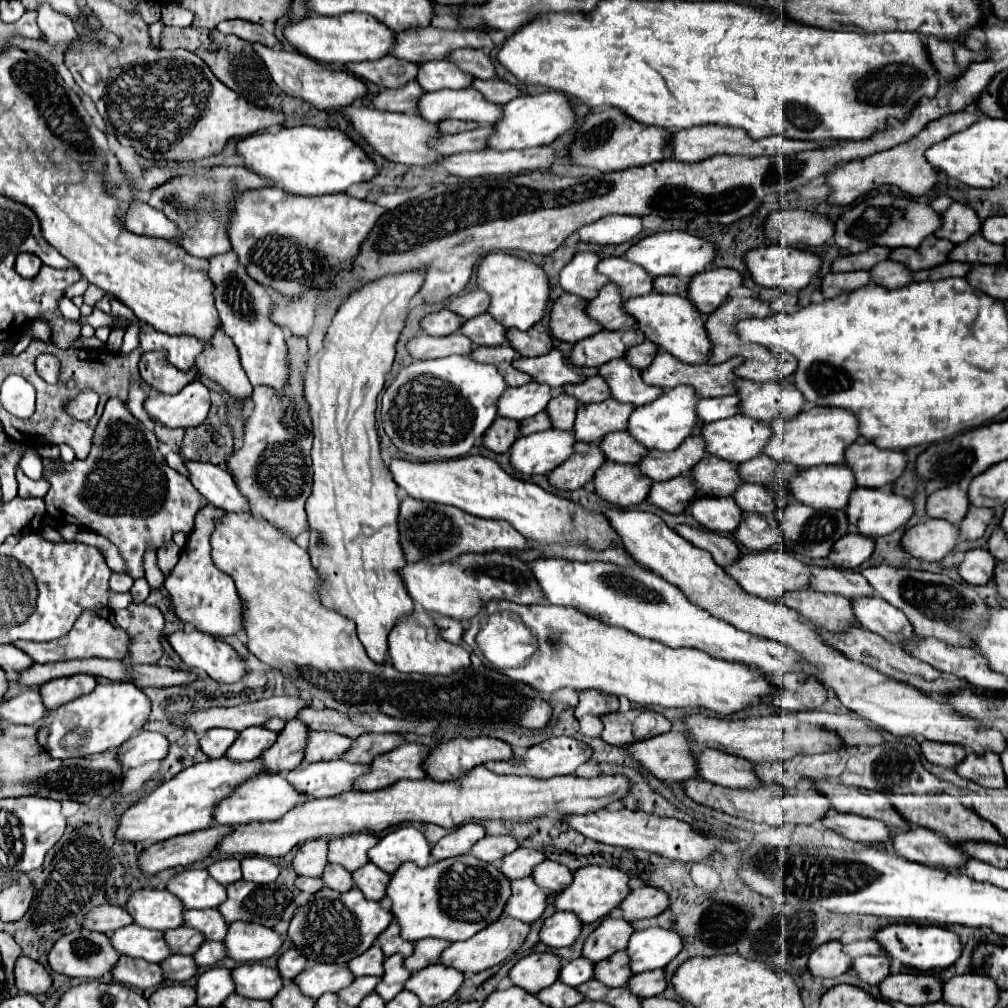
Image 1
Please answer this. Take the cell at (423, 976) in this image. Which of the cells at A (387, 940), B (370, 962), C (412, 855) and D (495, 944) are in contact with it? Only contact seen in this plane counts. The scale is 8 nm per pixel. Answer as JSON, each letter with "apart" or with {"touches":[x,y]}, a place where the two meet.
{"A":"apart","B":"apart","C":"apart","D":{"touches":[451,966]}}

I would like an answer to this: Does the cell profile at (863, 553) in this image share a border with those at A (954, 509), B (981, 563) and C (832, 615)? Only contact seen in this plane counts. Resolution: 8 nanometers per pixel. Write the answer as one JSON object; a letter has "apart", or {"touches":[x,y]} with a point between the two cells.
{"A":"apart","B":"apart","C":"apart"}

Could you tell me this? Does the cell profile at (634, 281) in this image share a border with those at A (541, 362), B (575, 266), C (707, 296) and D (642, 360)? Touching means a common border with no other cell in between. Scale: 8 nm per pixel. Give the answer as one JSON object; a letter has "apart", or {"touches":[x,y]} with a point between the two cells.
{"A":"apart","B":{"touches":[601,273]},"C":"apart","D":"apart"}

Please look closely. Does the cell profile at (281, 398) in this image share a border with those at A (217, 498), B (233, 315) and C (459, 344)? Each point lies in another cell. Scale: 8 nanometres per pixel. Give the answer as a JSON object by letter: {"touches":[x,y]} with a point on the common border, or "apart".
{"A":{"touches":[240,490]},"B":{"touches":[288,374]},"C":"apart"}

